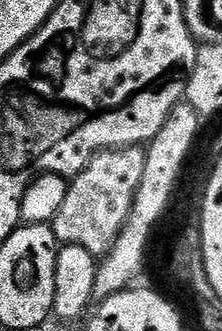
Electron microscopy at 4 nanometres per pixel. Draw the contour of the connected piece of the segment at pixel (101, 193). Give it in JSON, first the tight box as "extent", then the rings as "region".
{"extent":[51,146,147,258],"region":[[[141,146],[98,152],[78,176],[69,180],[67,198],[63,198],[59,214],[51,221],[62,245],[83,246],[83,250],[98,258],[110,252],[127,222],[139,182],[143,182],[143,166],[147,166],[145,154],[146,149]]]}

